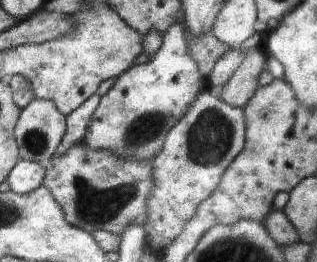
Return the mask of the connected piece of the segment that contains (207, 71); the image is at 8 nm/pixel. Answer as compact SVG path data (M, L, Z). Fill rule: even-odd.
M212 30L197 39L188 35L188 40L191 43L191 57L198 63L199 69L204 73L204 76L210 77L219 58L230 47L226 43L220 42L220 39L215 37Z

